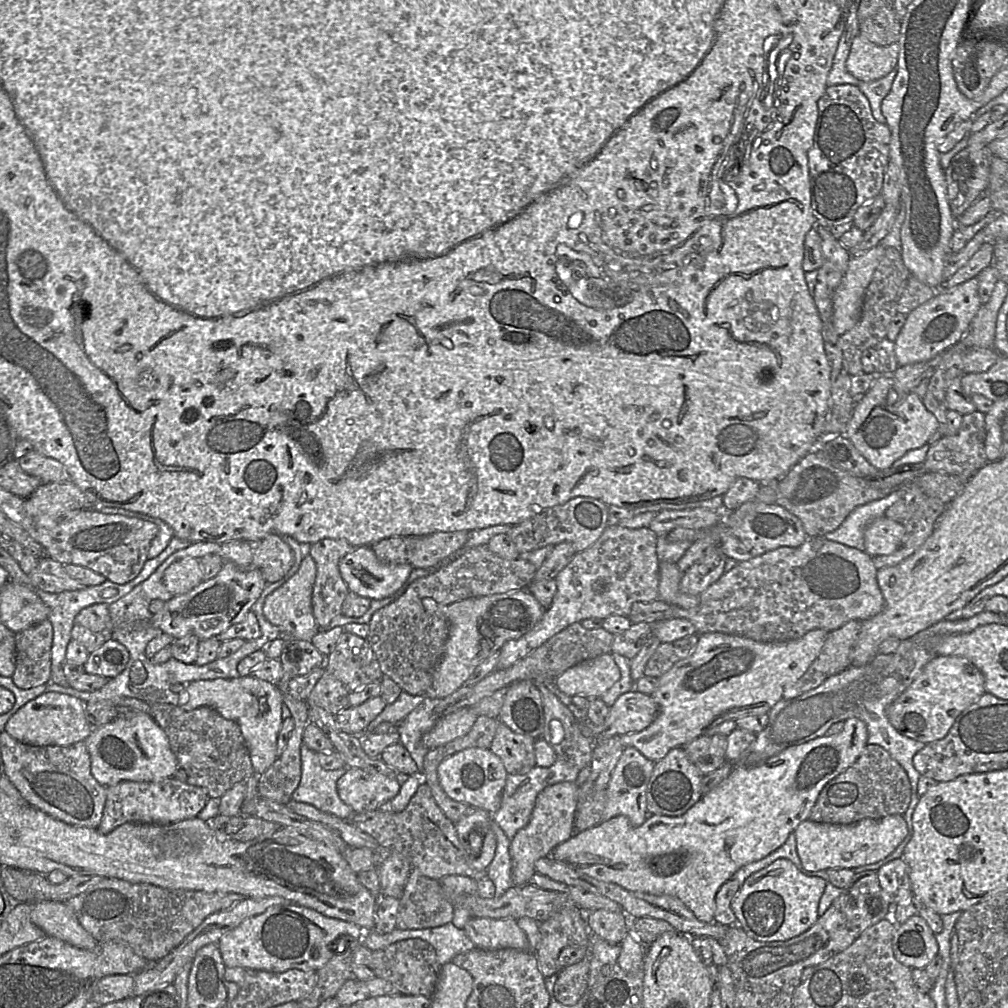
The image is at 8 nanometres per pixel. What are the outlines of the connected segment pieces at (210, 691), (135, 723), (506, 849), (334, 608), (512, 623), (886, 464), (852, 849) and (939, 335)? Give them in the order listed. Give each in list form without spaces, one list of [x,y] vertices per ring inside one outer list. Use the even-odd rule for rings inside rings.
[[[252,676],[196,681],[187,686],[185,697],[187,701],[181,706],[184,711],[211,708],[224,719],[238,724],[249,750],[255,775],[263,774],[278,758],[277,738],[283,722],[284,698],[279,686]]]
[[[147,712],[120,715],[110,723],[93,729],[85,742],[91,759],[91,773],[98,783],[106,787],[124,781],[159,782],[173,777],[177,768],[177,759],[166,733]]]
[[[493,814],[490,815],[491,826],[496,835],[497,845],[495,856],[486,870],[486,876],[495,885],[494,896],[501,896],[513,886],[512,859],[510,856],[511,839],[505,834],[501,827],[493,821]]]
[[[330,538],[320,540],[310,547],[309,555],[317,567],[312,608],[320,628],[328,626],[333,618],[342,615],[342,605],[350,591],[340,574],[339,563],[354,549],[346,541]]]
[[[526,589],[515,592],[469,598],[449,605],[440,605],[432,598],[422,599],[429,613],[443,613],[449,623],[449,636],[443,656],[433,673],[433,682],[426,696],[445,698],[466,684],[476,667],[500,651],[509,640],[518,639],[540,620],[546,608]]]
[[[893,373],[876,376],[868,391],[859,398],[855,398],[852,416],[843,433],[878,470],[892,467],[893,463],[909,450],[927,444],[939,427],[935,415],[926,408],[922,398],[914,392],[905,395],[894,404],[889,404],[887,400],[891,389],[895,390]]]
[[[902,815],[880,819],[862,819],[852,824],[819,823],[807,819],[795,829],[797,853],[803,869],[819,871],[830,868],[850,868],[874,864],[890,855],[908,834]]]
[[[976,277],[950,290],[938,290],[932,299],[908,314],[895,340],[898,365],[931,360],[955,345],[967,333],[981,306]]]

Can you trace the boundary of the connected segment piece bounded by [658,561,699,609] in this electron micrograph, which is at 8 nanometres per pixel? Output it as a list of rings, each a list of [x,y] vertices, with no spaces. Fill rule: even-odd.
[[[660,562],[658,599],[684,609],[694,608],[699,603],[699,596],[680,591],[682,572],[676,563]]]

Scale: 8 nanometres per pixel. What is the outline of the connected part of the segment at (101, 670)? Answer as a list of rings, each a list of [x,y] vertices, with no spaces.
[[[109,639],[89,654],[83,668],[87,674],[112,679],[126,668],[129,659],[128,649],[120,642]]]

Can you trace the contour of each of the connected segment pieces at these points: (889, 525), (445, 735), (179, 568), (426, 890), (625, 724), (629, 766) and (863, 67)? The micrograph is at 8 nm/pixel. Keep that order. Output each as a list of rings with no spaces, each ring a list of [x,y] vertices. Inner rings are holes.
[[[883,515],[866,527],[863,551],[872,558],[890,555],[902,546],[904,537],[905,526]]]
[[[472,706],[442,716],[434,728],[422,736],[422,744],[432,749],[459,738],[469,732],[477,717]]]
[[[182,558],[173,562],[163,575],[163,583],[173,596],[186,594],[202,581],[203,572],[196,558]]]
[[[412,867],[399,899],[397,928],[420,930],[451,923],[454,907],[437,880]]]
[[[633,688],[615,700],[603,724],[595,725],[587,717],[577,723],[586,737],[604,739],[642,731],[654,721],[658,711],[652,695]]]
[[[625,747],[623,753],[611,773],[606,788],[606,805],[601,816],[601,822],[615,816],[623,815],[634,827],[642,825],[649,814],[647,811],[647,788],[653,772],[655,762],[646,758],[634,747]]]
[[[862,36],[853,39],[845,66],[860,81],[883,78],[897,67],[899,44],[879,46]]]

